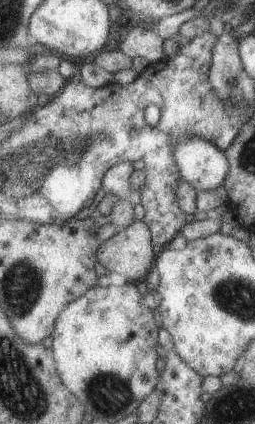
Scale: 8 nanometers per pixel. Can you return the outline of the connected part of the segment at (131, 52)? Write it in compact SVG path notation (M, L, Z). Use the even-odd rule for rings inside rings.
M124 26L117 51L123 53L131 60L142 57L148 64L163 59L162 40L150 30L141 31L141 27Z

